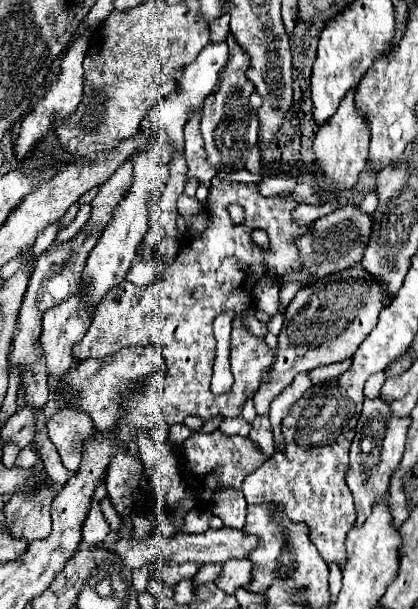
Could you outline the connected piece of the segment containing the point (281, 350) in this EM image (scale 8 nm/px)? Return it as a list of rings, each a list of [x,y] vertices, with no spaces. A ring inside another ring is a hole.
[[[360,265],[334,275],[316,279],[310,287],[300,289],[284,313],[284,325],[278,335],[276,361],[270,377],[254,395],[256,413],[268,413],[270,401],[280,395],[298,373],[308,373],[316,367],[350,359],[368,333],[376,327],[378,315],[384,307],[382,285],[364,273]]]

